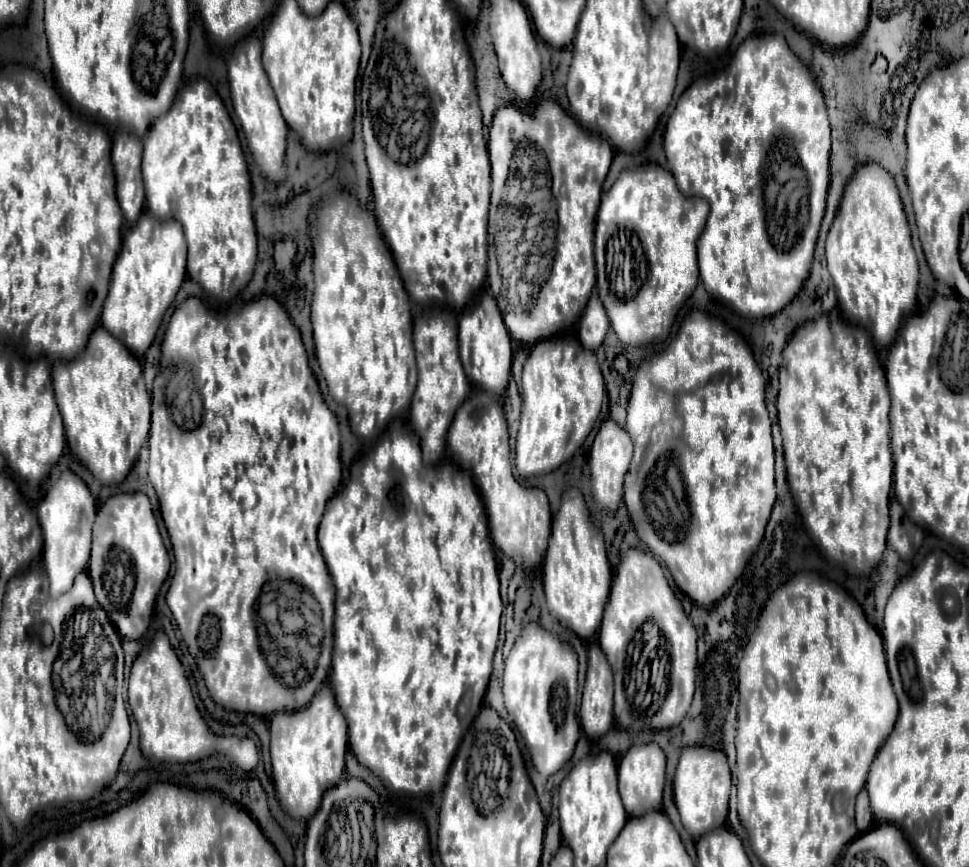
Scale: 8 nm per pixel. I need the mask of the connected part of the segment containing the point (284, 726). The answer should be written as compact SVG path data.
M321 686L315 698L293 712L277 712L271 716L271 764L273 780L283 810L293 818L309 820L323 792L341 780L347 752L347 722L335 702L331 686Z

